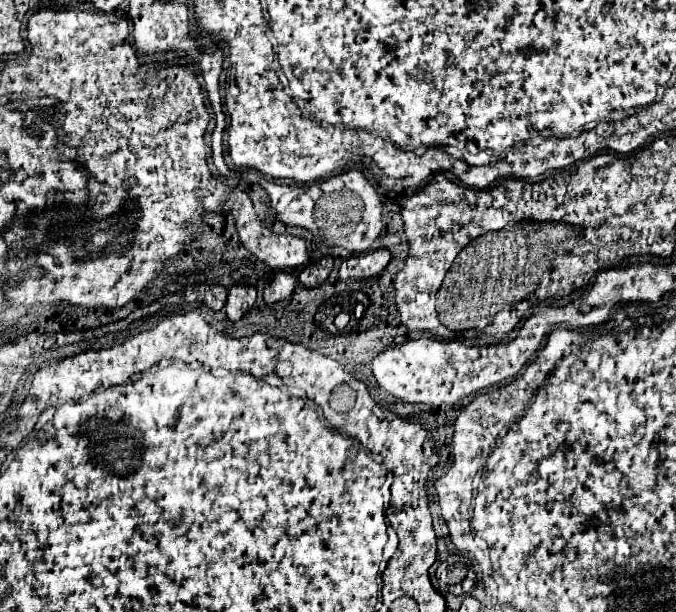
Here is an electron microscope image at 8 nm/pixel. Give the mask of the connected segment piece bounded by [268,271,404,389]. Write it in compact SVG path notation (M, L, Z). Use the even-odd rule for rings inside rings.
M336 271L330 273L328 281L316 289L306 289L304 285L296 285L292 297L288 297L288 301L282 301L280 305L268 305L268 335L270 337L276 337L276 339L286 339L290 343L300 343L316 353L322 353L334 361L338 361L350 375L354 375L356 379L364 381L368 385L368 389L376 389L378 383L376 383L376 377L372 375L372 359L384 351L390 341L396 341L396 337L402 335L402 321L400 321L400 315L398 315L398 309L396 309L396 301L394 301L394 291L392 291L392 297L390 295L384 295L382 291L382 279L362 279L362 281L338 281L336 279ZM384 299L392 299L394 303L394 311L384 311ZM340 311L346 311L350 315L350 323L344 327L344 329L338 329L334 325L334 319ZM362 339L366 339L370 345L364 345L364 347L370 347L370 349L362 349Z

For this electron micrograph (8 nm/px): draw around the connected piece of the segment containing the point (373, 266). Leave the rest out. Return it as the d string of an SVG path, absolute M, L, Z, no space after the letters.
M378 249L358 261L358 267L348 267L342 273L346 275L344 279L358 279L358 277L372 277L378 275L386 265L390 263L390 251L388 249Z

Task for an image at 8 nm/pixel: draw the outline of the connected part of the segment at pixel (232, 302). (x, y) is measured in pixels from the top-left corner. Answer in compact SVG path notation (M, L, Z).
M234 285L228 289L228 301L226 301L226 315L230 321L242 319L242 315L248 311L248 301L256 301L256 289L254 287L242 287Z

